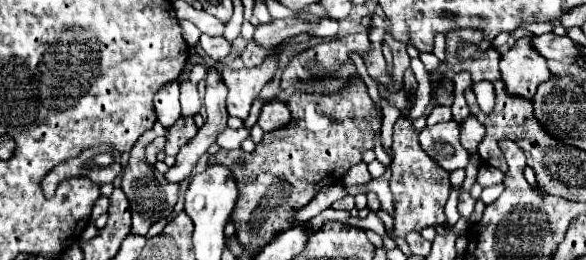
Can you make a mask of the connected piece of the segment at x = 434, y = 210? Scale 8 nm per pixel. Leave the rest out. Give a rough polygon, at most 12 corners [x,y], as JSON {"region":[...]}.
{"region":[[394,124],[392,238],[444,226],[448,172]]}

